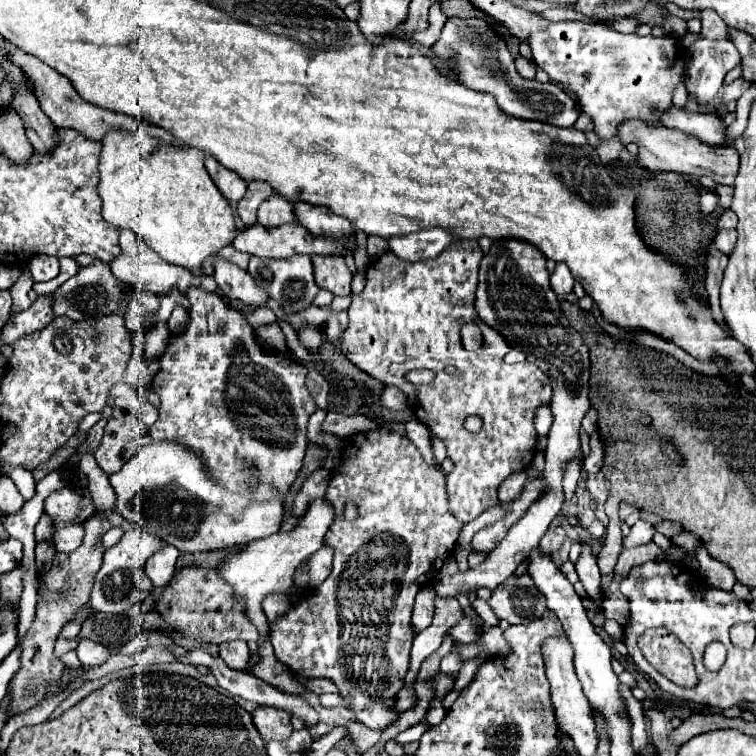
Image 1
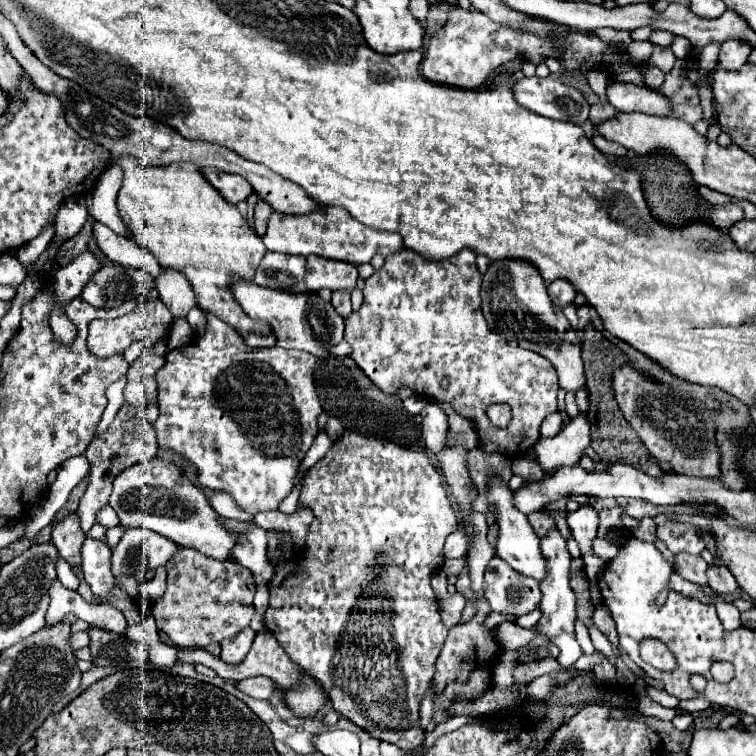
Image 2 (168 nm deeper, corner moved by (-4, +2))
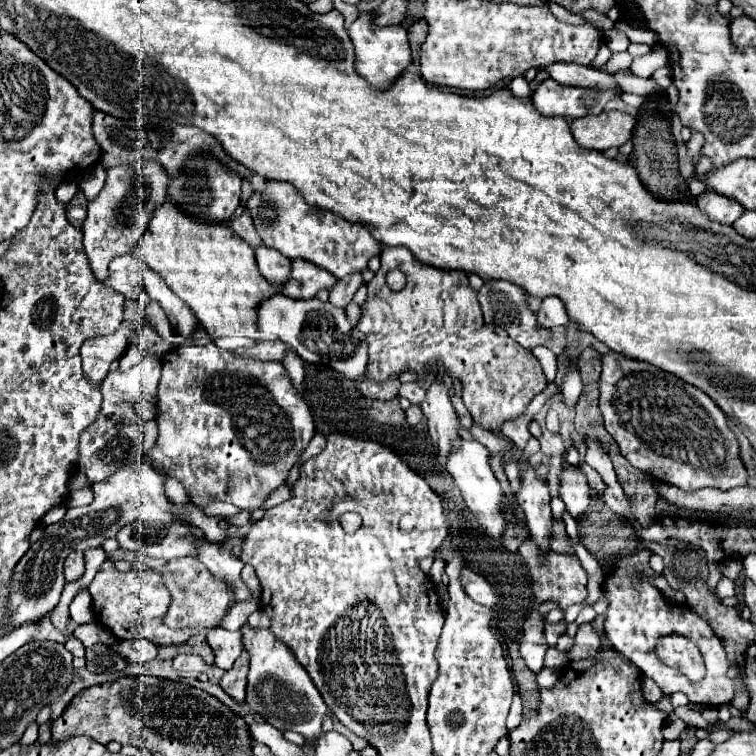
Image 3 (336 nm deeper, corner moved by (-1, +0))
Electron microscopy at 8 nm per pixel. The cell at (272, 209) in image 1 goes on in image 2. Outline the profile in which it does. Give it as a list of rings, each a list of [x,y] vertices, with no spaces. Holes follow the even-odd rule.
[[[258,201],[258,203],[256,203],[256,209],[254,209],[254,231],[256,231],[258,237],[264,235],[268,217],[270,217],[272,213],[274,213],[274,211],[272,211],[272,207],[270,207],[268,203],[264,203],[264,201]]]

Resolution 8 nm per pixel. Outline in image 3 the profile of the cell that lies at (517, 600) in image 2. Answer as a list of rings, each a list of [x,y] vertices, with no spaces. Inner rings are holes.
[[[465,569],[461,573],[461,583],[463,583],[467,595],[473,601],[477,601],[481,605],[489,605],[489,607],[495,607],[499,603],[499,595],[495,593],[493,585],[481,573],[471,571],[471,569]]]

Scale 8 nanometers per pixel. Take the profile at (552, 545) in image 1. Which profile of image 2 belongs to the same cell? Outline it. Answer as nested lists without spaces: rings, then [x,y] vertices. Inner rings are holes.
[[[542,511],[530,513],[530,515],[528,515],[528,523],[532,525],[534,533],[536,533],[536,535],[540,535],[540,537],[542,537],[544,533],[548,533],[548,529],[552,529],[552,527],[554,527],[554,519],[552,519],[550,515],[542,513]]]

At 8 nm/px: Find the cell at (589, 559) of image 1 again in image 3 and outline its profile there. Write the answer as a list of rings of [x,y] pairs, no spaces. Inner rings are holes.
[[[571,467],[571,469],[561,471],[559,479],[561,479],[559,497],[561,497],[563,503],[567,505],[567,511],[571,513],[571,517],[579,521],[581,515],[587,511],[589,503],[591,503],[587,479],[585,479],[585,475],[579,471],[579,467]]]

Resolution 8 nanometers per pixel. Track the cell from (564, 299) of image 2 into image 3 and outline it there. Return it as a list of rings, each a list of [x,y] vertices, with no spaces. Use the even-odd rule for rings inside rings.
[[[545,297],[537,317],[539,317],[539,327],[559,327],[569,323],[567,309],[559,297]]]

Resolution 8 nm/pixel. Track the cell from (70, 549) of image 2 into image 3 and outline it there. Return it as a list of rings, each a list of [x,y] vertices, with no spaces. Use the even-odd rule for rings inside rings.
[[[73,551],[73,555],[67,555],[65,559],[65,579],[75,581],[85,573],[85,557],[81,551]]]

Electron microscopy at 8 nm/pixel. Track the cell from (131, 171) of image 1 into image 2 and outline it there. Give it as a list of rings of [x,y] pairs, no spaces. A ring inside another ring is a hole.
[[[120,157],[118,165],[124,169],[124,181],[122,189],[118,193],[118,209],[122,209],[122,215],[128,221],[128,227],[132,229],[132,237],[148,249],[162,267],[176,269],[186,275],[188,283],[192,285],[196,305],[216,315],[228,325],[246,325],[246,313],[236,303],[232,295],[232,283],[236,279],[248,282],[254,278],[254,273],[266,253],[264,243],[256,233],[248,227],[248,223],[242,219],[238,209],[234,205],[228,205],[220,195],[200,177],[200,171],[188,163],[168,165],[168,167],[146,167],[134,157]]]

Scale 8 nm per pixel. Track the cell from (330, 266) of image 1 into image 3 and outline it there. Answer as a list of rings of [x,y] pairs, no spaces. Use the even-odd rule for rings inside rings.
[[[293,259],[291,277],[283,293],[293,299],[311,299],[317,295],[319,289],[331,289],[335,283],[337,279],[333,279],[329,271],[317,267],[315,263],[309,263],[305,259]]]

